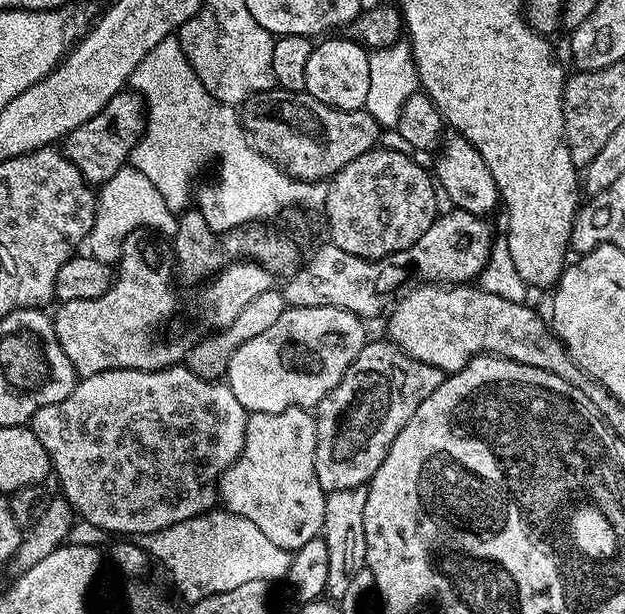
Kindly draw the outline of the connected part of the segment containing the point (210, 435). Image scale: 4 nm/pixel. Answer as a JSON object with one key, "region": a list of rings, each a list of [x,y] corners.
{"region":[[[180,364],[169,366],[166,370],[106,370],[80,377],[73,392],[69,392],[65,400],[37,411],[30,420],[29,428],[35,433],[37,440],[41,440],[47,455],[53,456],[53,474],[59,477],[59,482],[63,485],[62,497],[67,499],[80,519],[83,517],[89,525],[96,526],[99,530],[108,530],[113,534],[111,536],[138,536],[181,524],[181,520],[206,514],[216,505],[219,477],[238,460],[243,451],[248,417],[249,411],[239,403],[237,396],[233,396],[226,381],[202,378],[186,365]]]}

